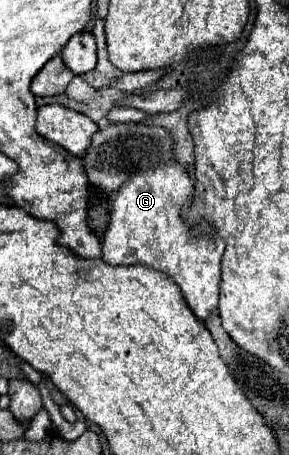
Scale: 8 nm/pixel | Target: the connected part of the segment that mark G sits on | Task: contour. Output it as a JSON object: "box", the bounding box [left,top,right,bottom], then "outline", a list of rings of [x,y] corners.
{"box":[101,161,225,321],"outline":[[[177,161],[135,173],[113,199],[111,223],[103,237],[101,259],[109,265],[141,263],[169,275],[181,289],[193,315],[199,321],[205,321],[217,311],[221,283],[219,265],[225,242],[217,233],[209,232],[213,231],[211,225],[199,223],[197,227],[191,227],[183,221],[181,207],[191,203],[191,195],[193,183],[185,167]]]}

